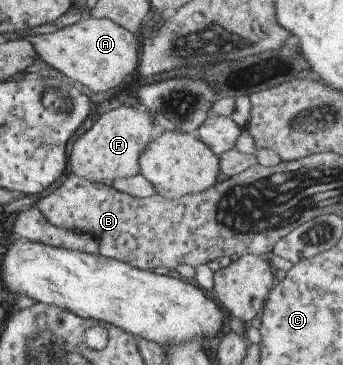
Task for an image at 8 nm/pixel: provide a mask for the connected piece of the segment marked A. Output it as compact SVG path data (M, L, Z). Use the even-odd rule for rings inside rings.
M83 16L75 24L57 29L56 31L41 34L32 34L28 37L33 45L35 56L46 65L59 71L67 80L76 85L85 86L91 92L107 92L123 82L123 78L130 78L136 74L138 67L139 48L141 41L138 36L125 30L122 26L111 22L109 19L94 19Z

